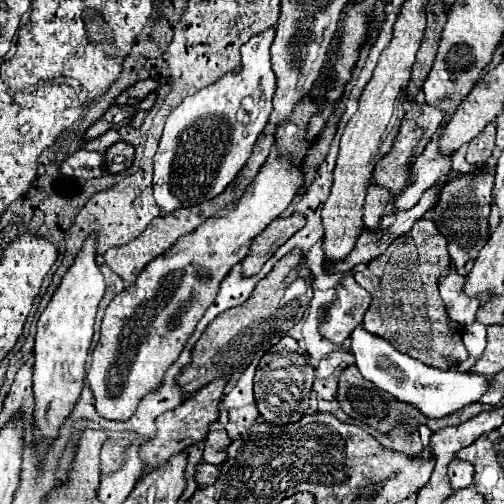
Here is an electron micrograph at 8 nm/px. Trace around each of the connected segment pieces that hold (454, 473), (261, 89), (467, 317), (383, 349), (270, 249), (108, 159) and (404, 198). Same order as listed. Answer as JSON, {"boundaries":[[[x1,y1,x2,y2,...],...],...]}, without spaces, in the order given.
{"boundaries":[[[453,461,449,465,449,479,451,479,451,489,465,489,473,483,473,465,467,461]],[[267,29,251,37,241,47,241,67,237,71,225,73,221,81,215,81,203,87,199,93,185,97,181,105,167,117,163,137,159,141,159,149,153,157,153,195,163,213,171,213,179,207,193,207,217,197,243,169,259,133,265,129,269,115,273,111,271,99,275,93,275,75,269,57,269,47,273,43,273,37,275,37,273,29]],[[453,267,449,269,449,275,443,277,441,281,441,299,445,303,445,309,447,309,447,315,457,321,459,325,463,327,469,327,477,321,477,309,479,309,479,299,473,299,473,297,467,297,463,293,463,283,465,283,465,277,459,275]],[[355,327,351,333,351,353,355,357,355,365,359,367,361,375,375,383,379,389,391,393,399,401,415,405,425,417,439,419,453,411,459,411,471,403,477,403,483,393,489,389,489,377,473,371,457,371,451,369,435,369,427,367,421,361,409,357,407,353,401,353,393,349,383,337,375,337,373,333,363,331,361,327]],[[297,213,289,217,279,217,271,225,267,225,267,229,263,229,263,233,255,237,255,241,251,241,251,249,247,257,241,261,243,277,255,275,261,269,261,265,303,225,305,225,305,219,303,215,297,215]],[[119,141,119,143,111,145,111,149,107,149,103,153,103,165,105,165,105,169,109,173,121,173,131,165,133,155,135,155,135,149,129,143]],[[435,133,435,137,431,139,431,143,417,157,415,165,411,165,409,185,393,201,393,211,395,213,397,211,407,211,413,205,417,205,417,201,421,199,421,195,427,189,431,189,439,179,443,179,451,171,451,157,439,153,437,139,439,139,439,133]]]}

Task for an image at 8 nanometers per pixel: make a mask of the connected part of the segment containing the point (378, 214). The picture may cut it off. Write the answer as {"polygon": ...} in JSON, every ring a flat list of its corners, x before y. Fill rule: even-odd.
{"polygon":[[371,185,367,189,363,205,363,223,367,229,377,229,379,219,391,213,391,199,391,193,387,193,387,189,383,189,381,185]]}

